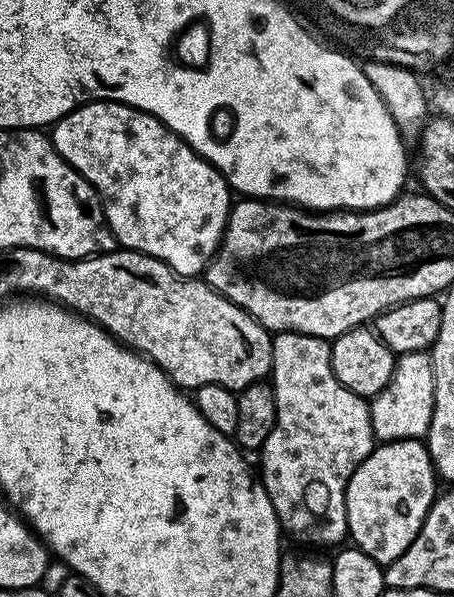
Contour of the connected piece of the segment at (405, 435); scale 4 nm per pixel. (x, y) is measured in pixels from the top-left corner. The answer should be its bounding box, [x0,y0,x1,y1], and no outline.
[370,351,435,443]

